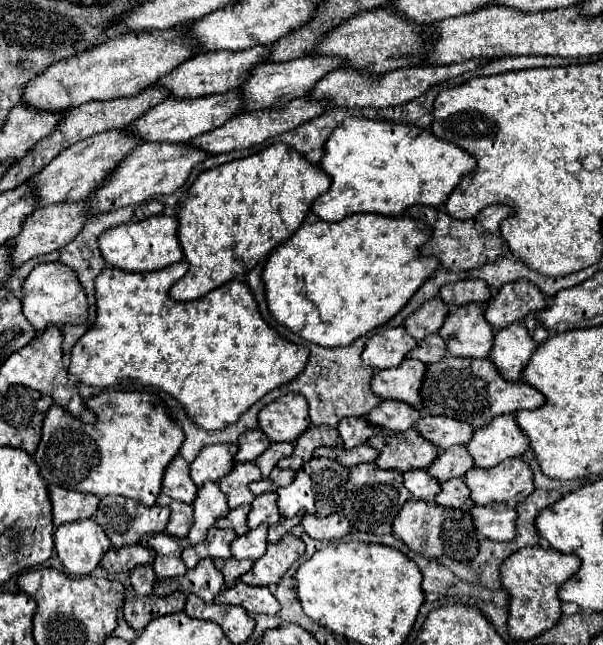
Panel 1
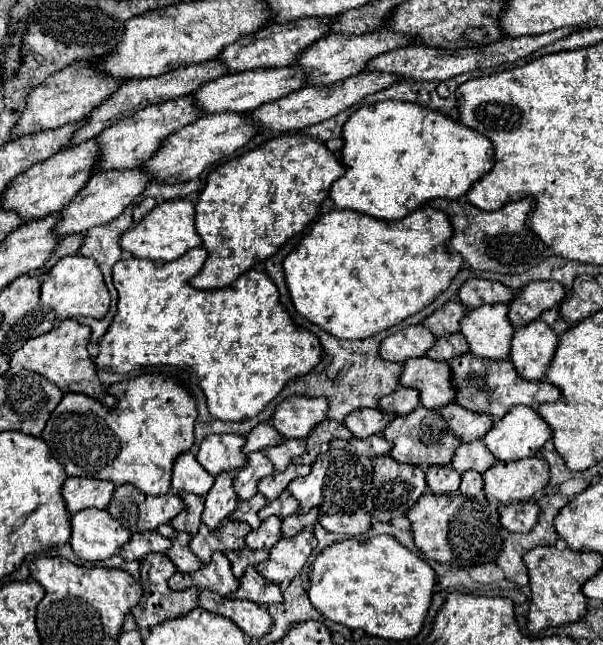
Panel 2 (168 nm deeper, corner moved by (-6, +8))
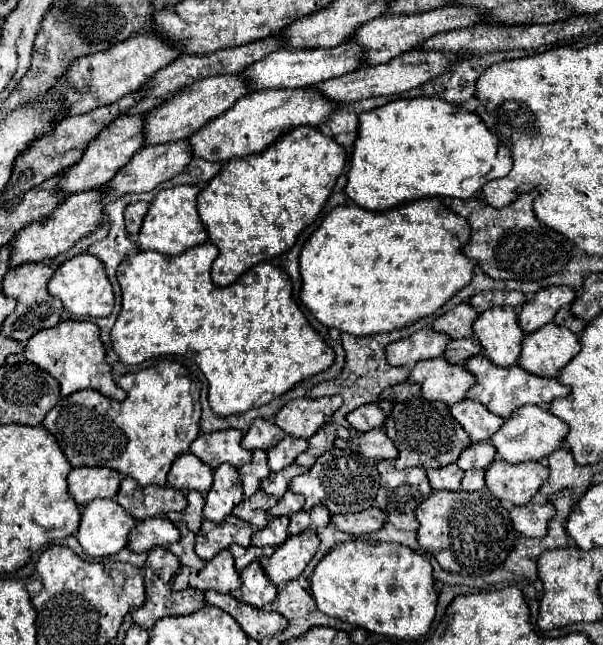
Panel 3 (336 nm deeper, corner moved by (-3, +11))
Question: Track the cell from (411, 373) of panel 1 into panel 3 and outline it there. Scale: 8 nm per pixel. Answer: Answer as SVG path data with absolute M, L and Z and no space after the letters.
M428 358L414 364L408 382L420 384L426 400L438 400L452 406L466 398L466 392L474 384L474 376L444 358Z

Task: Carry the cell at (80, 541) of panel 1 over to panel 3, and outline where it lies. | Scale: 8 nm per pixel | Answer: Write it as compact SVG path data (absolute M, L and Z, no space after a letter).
M92 500L82 506L82 518L76 538L82 550L92 558L102 558L120 552L126 546L136 520L128 516L114 500Z

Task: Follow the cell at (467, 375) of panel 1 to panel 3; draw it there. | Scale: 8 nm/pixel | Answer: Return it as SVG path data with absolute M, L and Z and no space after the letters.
M472 356L464 362L464 368L468 368L470 374L474 374L476 382L474 386L468 390L466 398L468 400L474 400L474 402L480 402L484 404L486 408L490 408L494 414L502 416L502 418L508 418L516 408L520 406L526 406L526 404L536 404L536 406L544 406L544 404L550 404L552 400L556 398L564 398L568 396L568 386L560 384L556 378L540 378L540 376L534 376L526 370L522 370L520 366L508 366L508 368L500 368L496 364L492 364L486 356Z

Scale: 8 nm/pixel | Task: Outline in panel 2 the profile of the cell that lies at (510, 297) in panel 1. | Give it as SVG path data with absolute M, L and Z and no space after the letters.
M533 281L525 285L509 303L509 321L513 327L529 325L539 315L565 299L565 287L555 281Z

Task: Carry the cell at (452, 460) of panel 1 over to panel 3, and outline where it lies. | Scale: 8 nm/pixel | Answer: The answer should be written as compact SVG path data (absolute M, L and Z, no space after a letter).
M476 442L462 450L456 464L462 470L474 470L474 468L486 470L494 462L494 458L496 458L496 448L490 442Z

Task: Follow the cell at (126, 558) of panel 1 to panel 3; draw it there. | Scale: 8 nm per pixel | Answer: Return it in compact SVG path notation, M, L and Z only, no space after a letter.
M164 516L142 520L136 524L136 528L128 536L128 548L132 552L148 552L150 548L162 546L168 548L180 538L178 528Z

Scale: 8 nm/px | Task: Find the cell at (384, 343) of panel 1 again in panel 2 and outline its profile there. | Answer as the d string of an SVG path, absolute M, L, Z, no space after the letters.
M411 325L383 339L379 355L393 363L405 363L407 359L427 355L435 341L435 335L431 335L431 331L427 331L423 325Z

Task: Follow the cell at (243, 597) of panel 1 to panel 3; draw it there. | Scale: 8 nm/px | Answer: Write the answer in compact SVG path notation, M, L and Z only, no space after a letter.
M254 560L242 574L242 602L256 606L256 608L266 608L268 604L274 602L276 598L276 586L268 580L268 576L264 576L260 564Z

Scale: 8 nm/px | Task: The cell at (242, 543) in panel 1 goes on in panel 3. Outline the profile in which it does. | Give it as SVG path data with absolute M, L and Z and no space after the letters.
M288 516L272 518L252 536L252 546L280 546L288 538Z

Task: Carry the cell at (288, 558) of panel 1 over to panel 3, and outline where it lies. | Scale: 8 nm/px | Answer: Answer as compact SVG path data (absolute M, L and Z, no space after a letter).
M304 530L298 536L288 536L284 544L280 544L272 556L260 558L260 566L264 574L278 586L288 580L294 580L302 574L308 560L314 556L318 548L318 536L312 530Z

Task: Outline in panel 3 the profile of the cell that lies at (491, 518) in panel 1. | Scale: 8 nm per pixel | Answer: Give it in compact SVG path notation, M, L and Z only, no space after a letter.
M526 504L526 506L514 506L510 512L510 520L512 526L524 534L524 536L532 536L532 538L540 538L546 532L546 524L552 518L552 512L556 512L552 508L552 504Z

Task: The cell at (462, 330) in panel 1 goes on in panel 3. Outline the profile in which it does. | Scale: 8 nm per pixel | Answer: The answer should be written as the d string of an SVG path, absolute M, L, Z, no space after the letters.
M494 306L474 320L472 330L490 362L494 362L496 366L516 364L524 336L520 326L516 324L516 308Z

